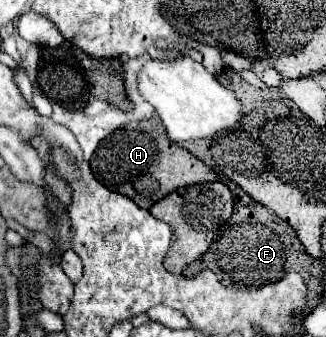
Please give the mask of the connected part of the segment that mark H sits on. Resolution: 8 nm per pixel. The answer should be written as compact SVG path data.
M143 119L117 129L101 141L89 165L95 177L105 187L127 195L143 209L149 209L153 203L157 203L179 187L217 179L217 173L209 169L203 161L199 161L187 149L169 141L169 137L165 135L165 127L159 119Z

